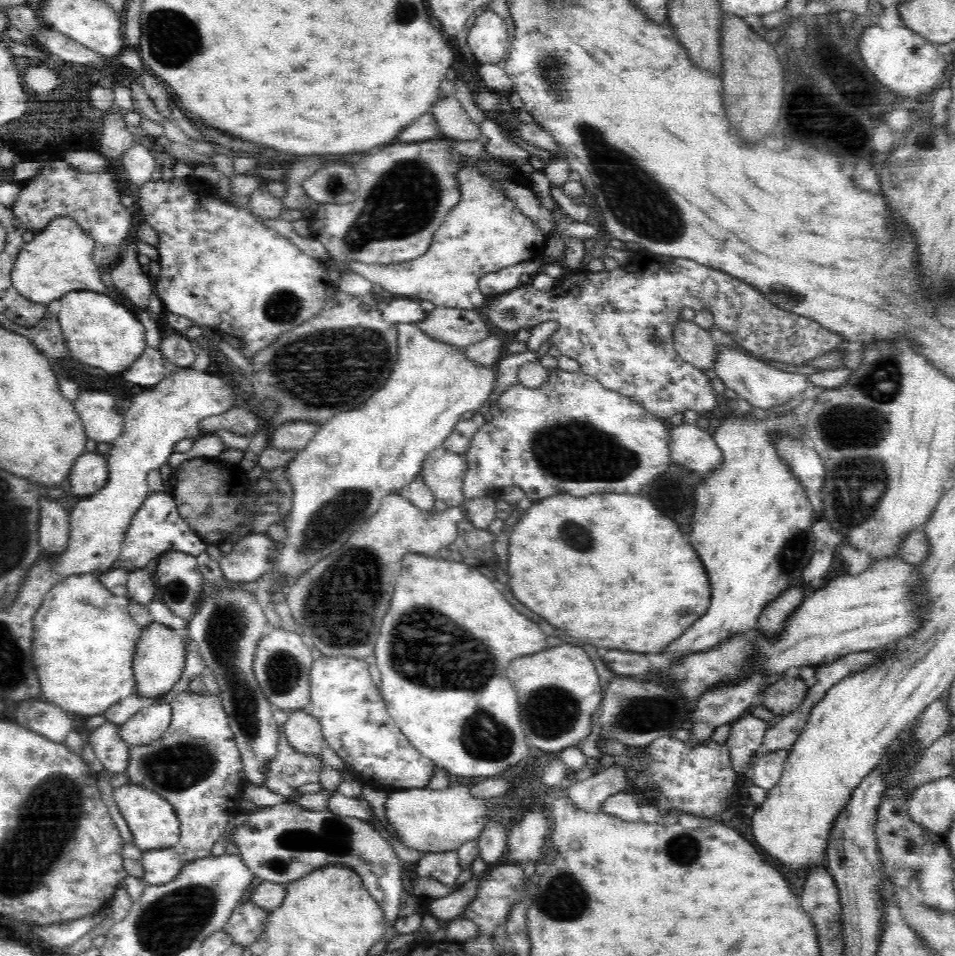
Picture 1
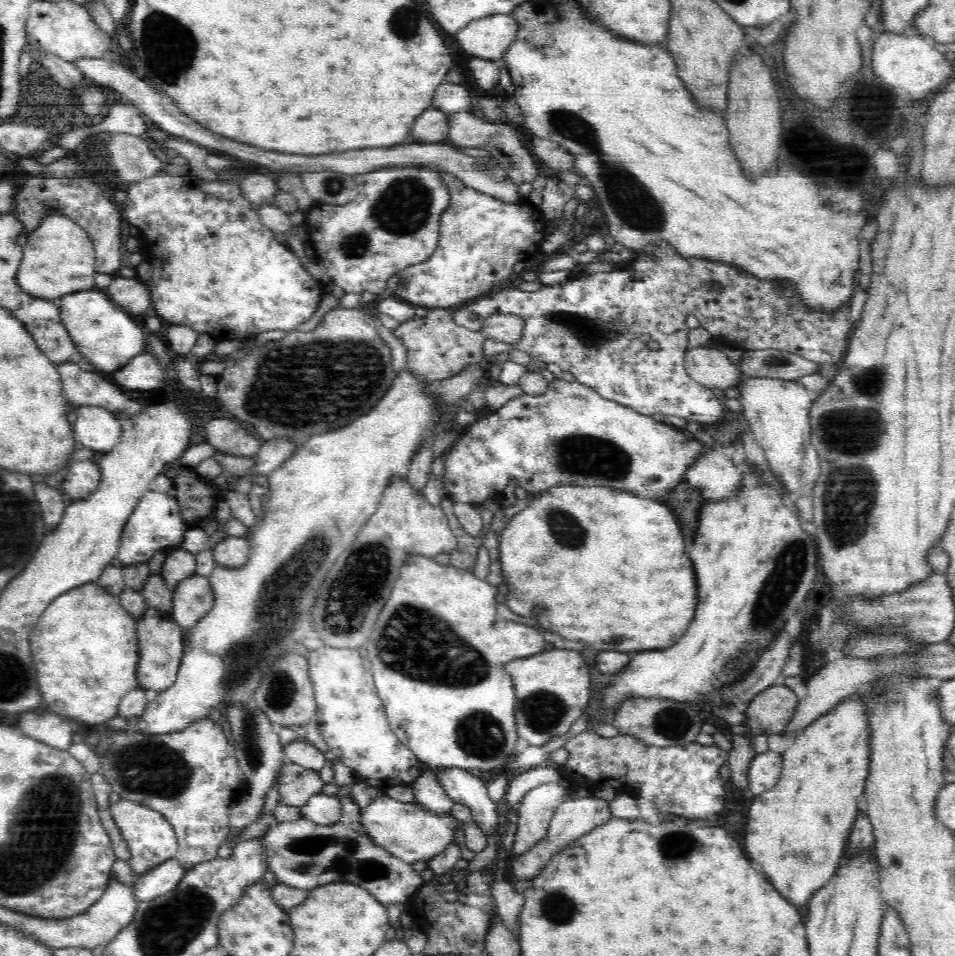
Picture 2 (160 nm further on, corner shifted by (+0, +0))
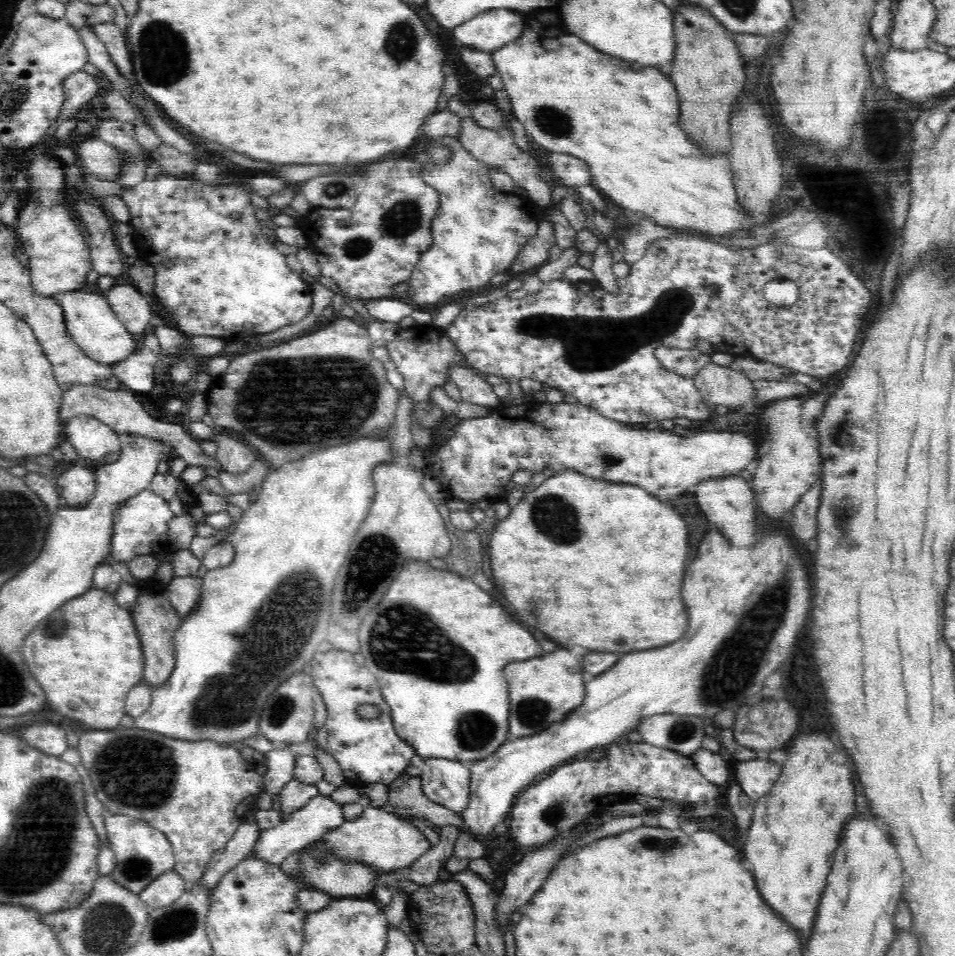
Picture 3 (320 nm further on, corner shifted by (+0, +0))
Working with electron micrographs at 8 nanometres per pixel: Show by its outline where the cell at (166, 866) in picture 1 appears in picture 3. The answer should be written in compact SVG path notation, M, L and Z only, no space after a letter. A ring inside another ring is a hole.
M169 869L164 874L158 875L154 882L150 882L139 897L146 903L151 910L158 910L162 906L174 904L182 894L188 889L189 885L185 878L182 878L173 869Z

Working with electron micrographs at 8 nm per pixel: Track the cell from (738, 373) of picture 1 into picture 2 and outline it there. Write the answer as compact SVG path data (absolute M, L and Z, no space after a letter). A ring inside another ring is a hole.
M744 378L740 384L744 404L742 414L747 420L754 440L764 450L772 474L782 479L782 486L794 492L806 484L817 481L821 462L817 450L810 442L810 408L813 403L810 391L795 380L782 378Z

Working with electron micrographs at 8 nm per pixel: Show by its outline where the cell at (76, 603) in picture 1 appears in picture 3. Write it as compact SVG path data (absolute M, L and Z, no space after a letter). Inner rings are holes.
M92 588L54 610L30 631L22 654L51 709L90 728L120 725L127 693L143 682L144 655L131 613L105 590Z

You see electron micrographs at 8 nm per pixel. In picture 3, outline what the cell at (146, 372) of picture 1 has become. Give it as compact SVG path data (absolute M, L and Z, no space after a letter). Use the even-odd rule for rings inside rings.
M149 332L142 350L136 350L129 357L111 365L114 376L123 388L148 392L154 388L154 366L161 352L159 341Z

